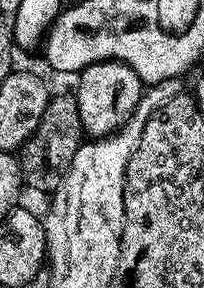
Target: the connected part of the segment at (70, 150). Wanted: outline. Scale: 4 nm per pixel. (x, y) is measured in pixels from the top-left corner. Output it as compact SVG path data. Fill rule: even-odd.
M53 95L46 106L46 114L42 114L42 122L38 130L18 150L25 185L29 189L32 187L36 192L45 192L45 194L55 192L58 186L62 186L74 162L74 154L78 154L84 135L85 131L78 114L78 102L75 95Z

